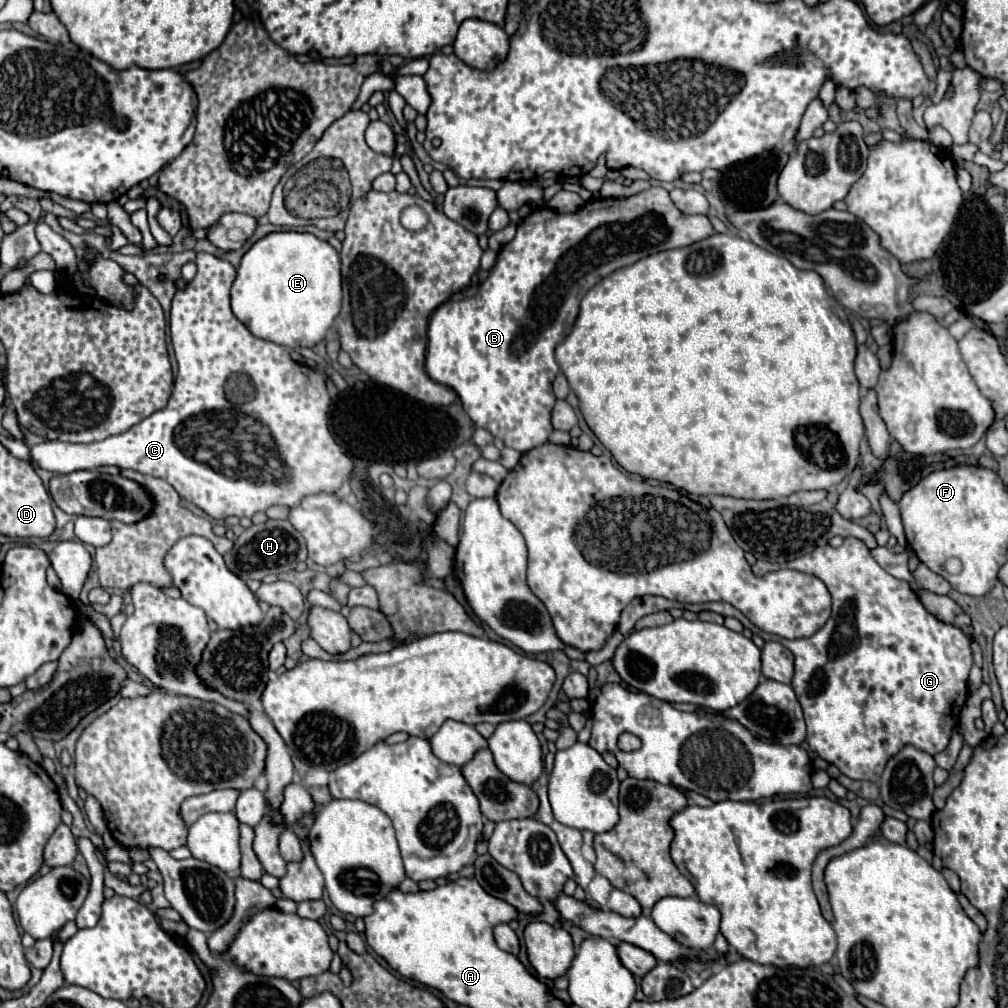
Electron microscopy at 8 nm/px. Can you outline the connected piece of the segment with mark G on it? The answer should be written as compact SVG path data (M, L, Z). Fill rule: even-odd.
M847 537L837 549L829 545L817 547L811 555L803 555L803 559L785 563L785 569L811 573L819 577L831 591L831 617L811 637L789 641L769 635L755 627L739 609L731 607L729 603L701 603L689 605L689 609L697 613L715 611L723 617L735 617L755 635L761 635L765 641L779 641L795 655L795 677L791 687L805 713L809 747L821 759L833 763L849 779L877 783L889 757L905 745L913 745L929 755L945 751L951 733L959 725L959 715L969 695L967 677L973 667L973 657L965 633L933 617L923 603L919 603L919 597L911 591L909 583L895 579L883 567L879 567L869 555L867 545L855 537Z

